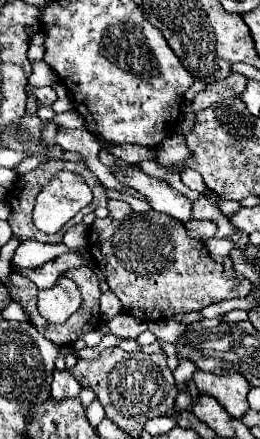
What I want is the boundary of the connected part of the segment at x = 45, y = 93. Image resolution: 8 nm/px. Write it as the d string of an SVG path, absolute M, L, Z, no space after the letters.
M43 86L43 88L35 88L33 90L35 98L47 106L53 106L53 102L57 100L57 92L51 88L51 86Z

